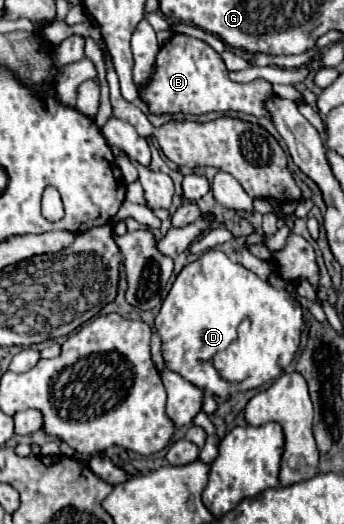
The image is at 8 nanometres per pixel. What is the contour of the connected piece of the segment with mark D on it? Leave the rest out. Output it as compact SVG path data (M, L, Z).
M209 251L183 267L177 275L159 315L155 317L155 331L163 341L163 359L169 371L179 373L203 391L227 399L233 393L261 387L285 371L301 345L305 315L303 305L289 289L277 289L269 281L261 281L255 273L241 263L233 263L221 251Z

